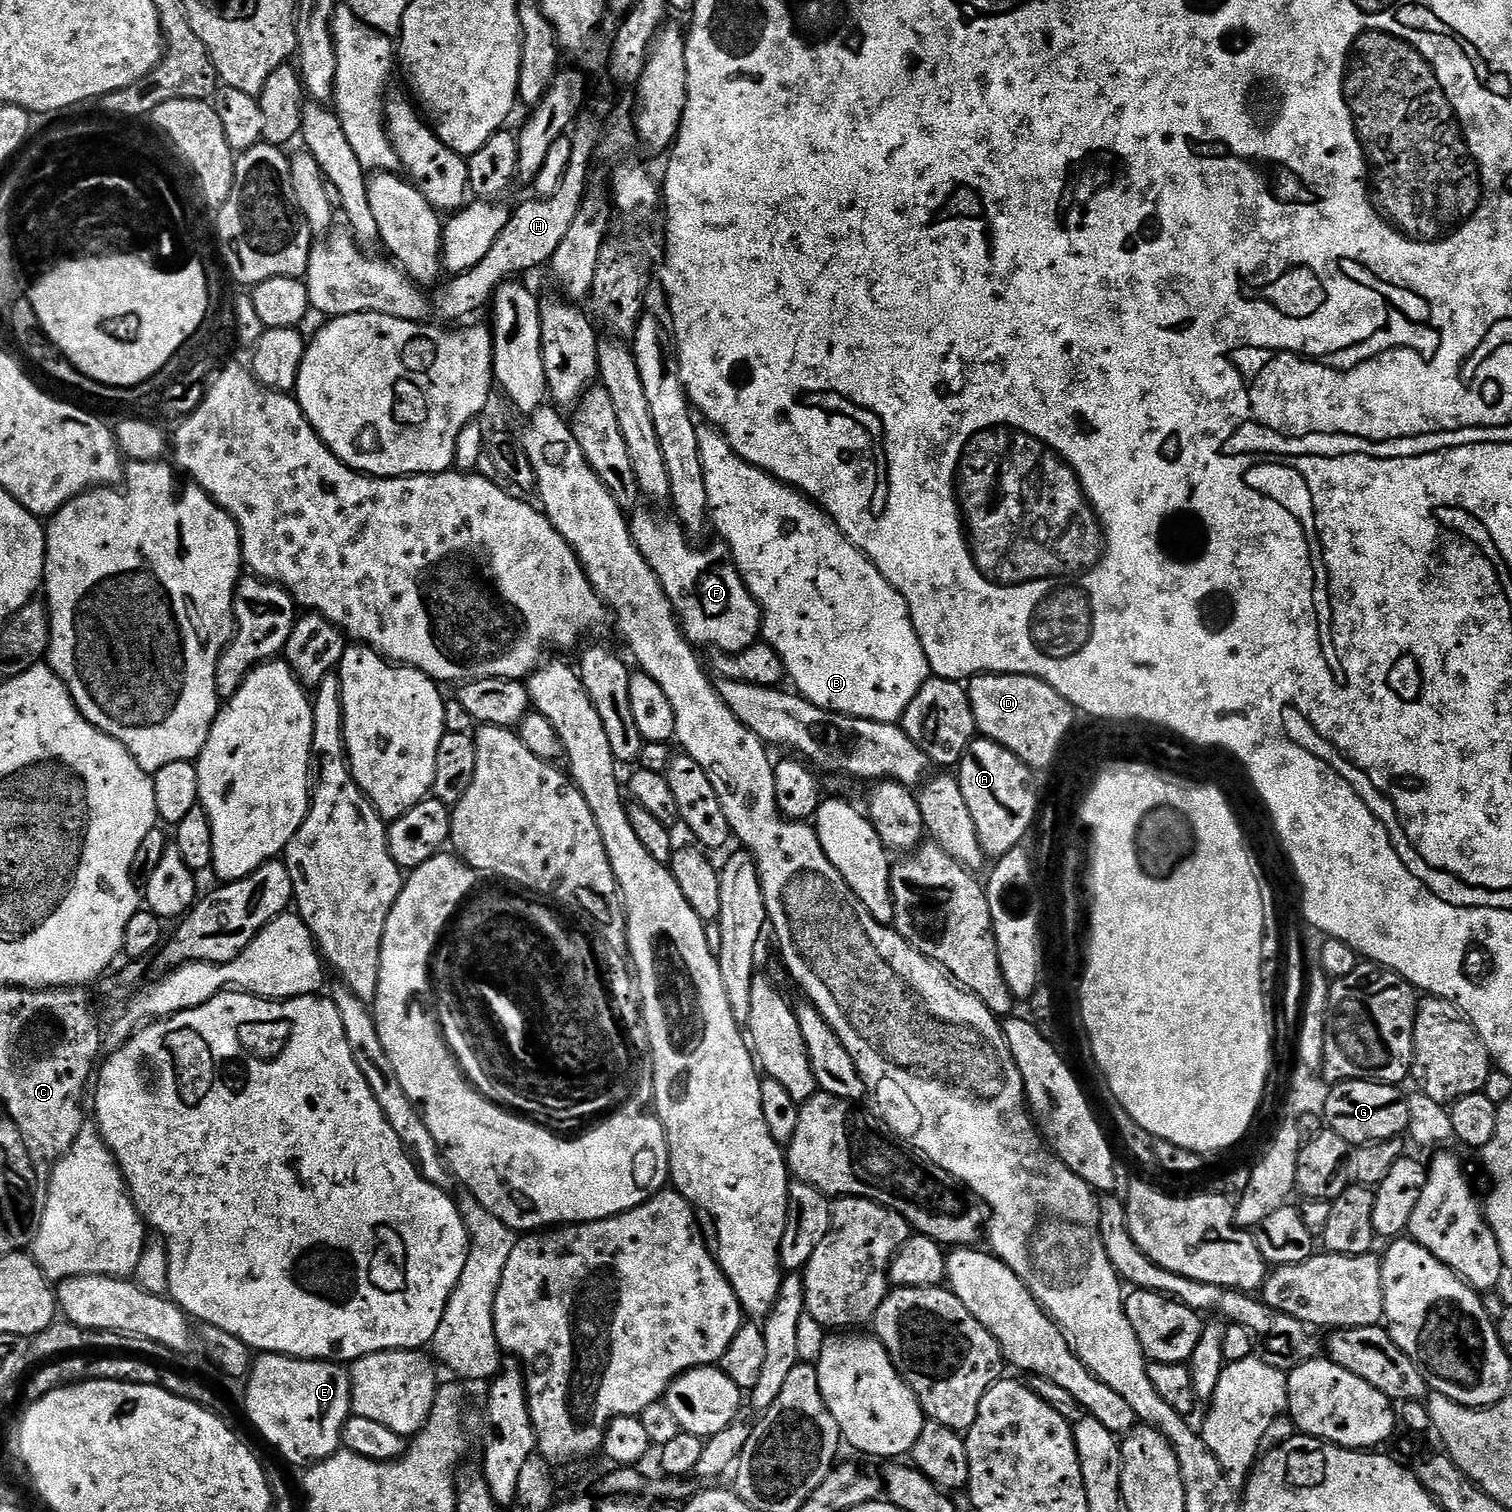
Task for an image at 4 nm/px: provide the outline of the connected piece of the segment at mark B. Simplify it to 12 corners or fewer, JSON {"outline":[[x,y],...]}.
{"outline":[[696,433],[763,643],[883,724],[932,676],[906,598],[819,504]]}

